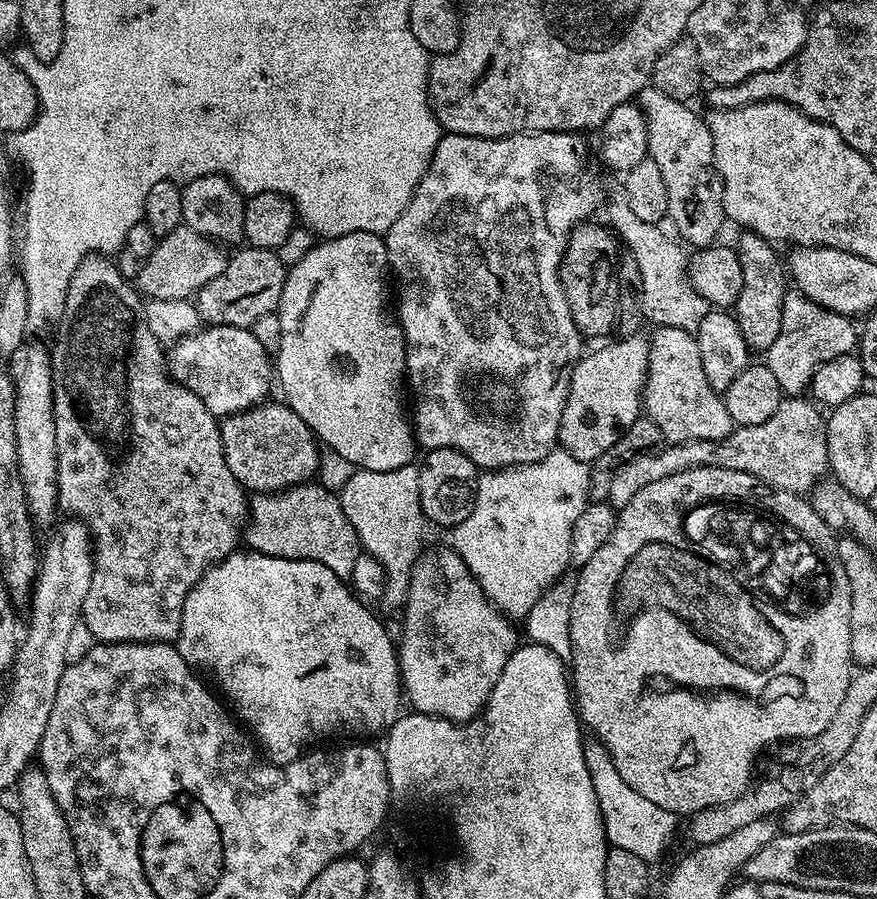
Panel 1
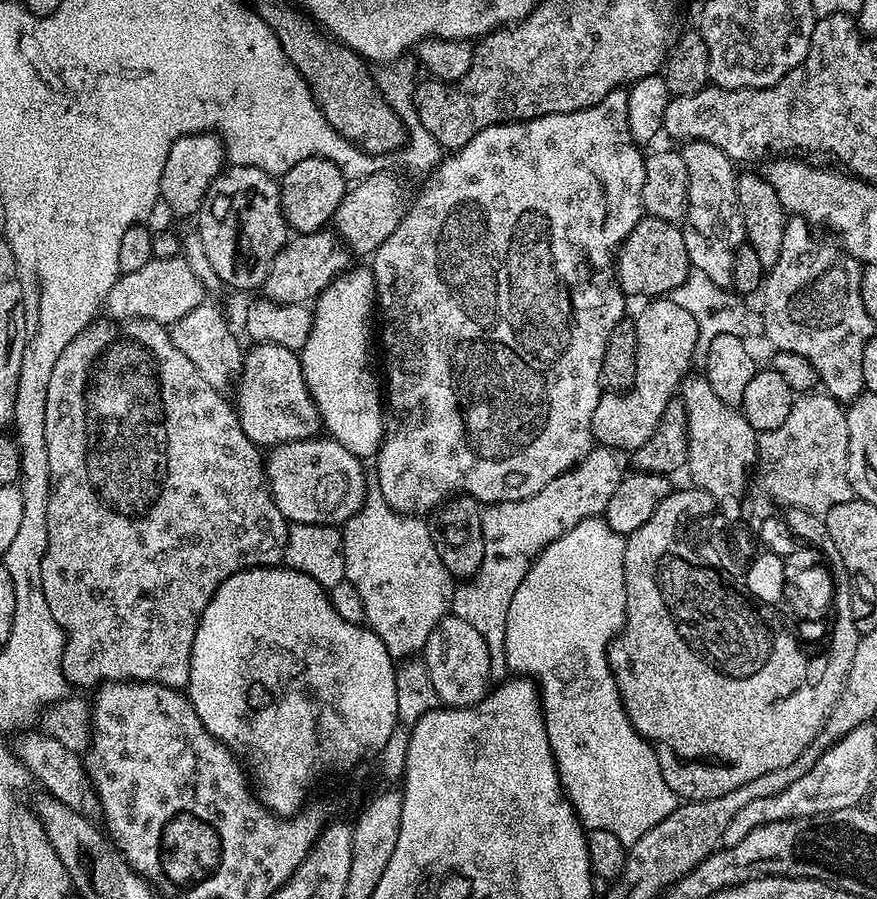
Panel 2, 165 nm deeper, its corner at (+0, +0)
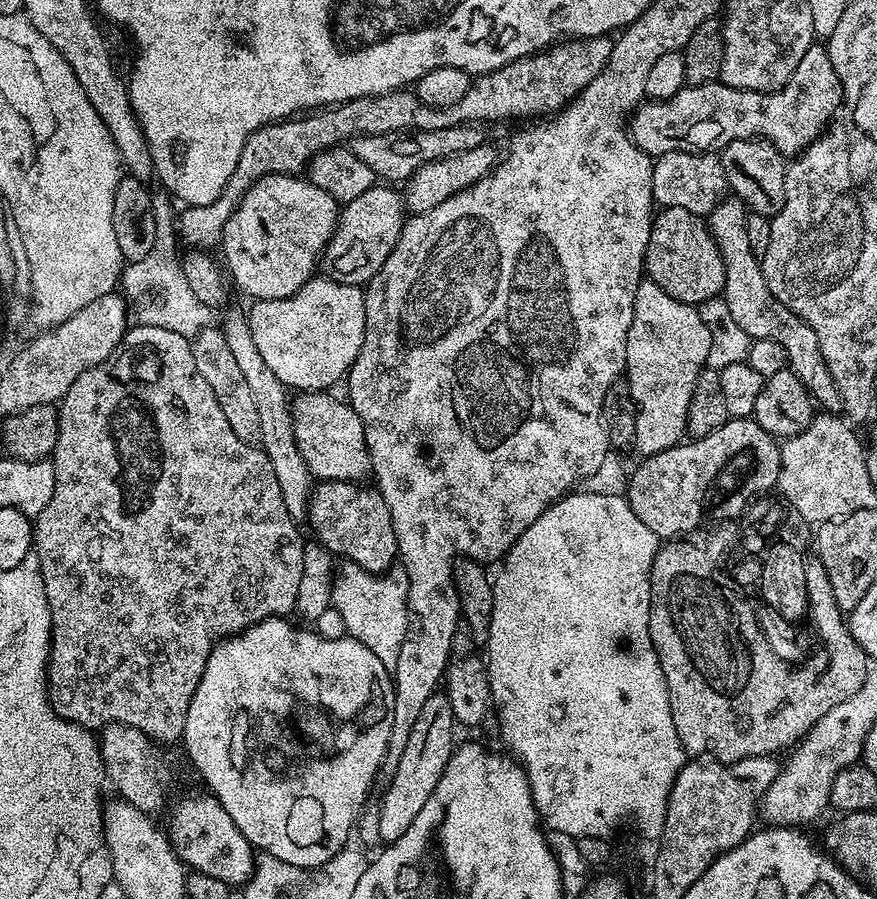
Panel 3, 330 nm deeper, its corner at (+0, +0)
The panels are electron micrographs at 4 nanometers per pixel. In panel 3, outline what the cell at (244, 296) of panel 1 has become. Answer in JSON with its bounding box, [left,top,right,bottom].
[322,186,406,286]

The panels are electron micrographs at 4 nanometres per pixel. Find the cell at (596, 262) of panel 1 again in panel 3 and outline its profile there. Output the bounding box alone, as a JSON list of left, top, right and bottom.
[644,206,726,306]

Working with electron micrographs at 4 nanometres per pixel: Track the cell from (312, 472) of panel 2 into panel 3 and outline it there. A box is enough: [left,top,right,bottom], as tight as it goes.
[310,480,398,574]

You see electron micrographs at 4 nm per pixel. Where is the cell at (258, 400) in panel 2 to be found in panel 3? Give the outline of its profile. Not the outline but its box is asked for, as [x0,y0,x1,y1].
[291,390,372,482]

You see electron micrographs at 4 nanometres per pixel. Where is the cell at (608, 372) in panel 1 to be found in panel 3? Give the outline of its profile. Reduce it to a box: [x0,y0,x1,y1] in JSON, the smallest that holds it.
[624,278,711,457]

